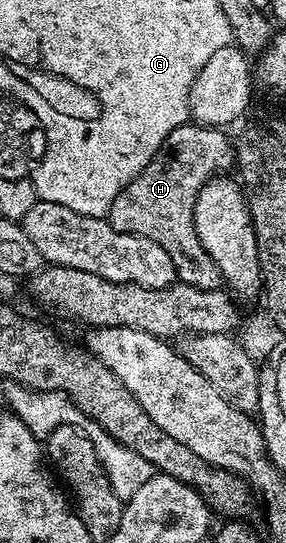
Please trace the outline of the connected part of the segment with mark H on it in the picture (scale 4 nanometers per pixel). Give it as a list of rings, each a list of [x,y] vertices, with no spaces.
[[[187,124],[176,128],[167,138],[165,145],[161,146],[158,154],[143,170],[135,176],[111,204],[108,221],[112,228],[120,232],[129,234],[139,234],[145,238],[150,238],[168,256],[174,265],[174,272],[179,282],[187,282],[190,286],[195,286],[201,290],[221,290],[224,283],[222,274],[214,266],[212,256],[203,254],[202,245],[196,236],[194,227],[194,209],[196,208],[196,196],[205,182],[211,178],[221,175],[223,172],[235,165],[236,146],[229,138],[225,129],[216,126],[200,126],[197,124]]]

